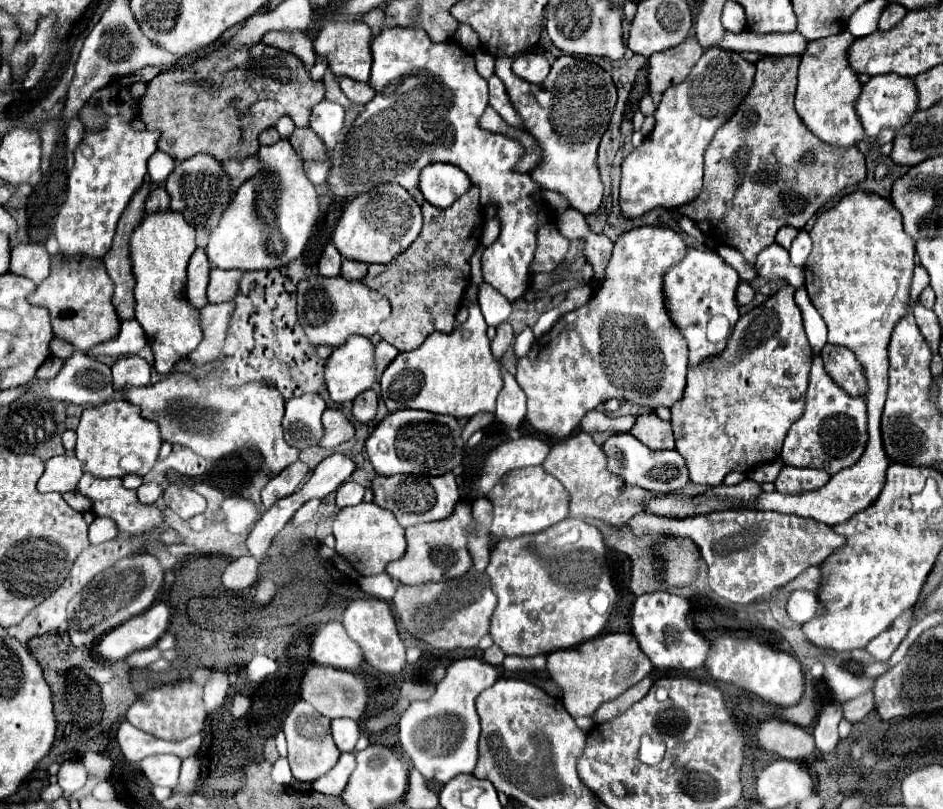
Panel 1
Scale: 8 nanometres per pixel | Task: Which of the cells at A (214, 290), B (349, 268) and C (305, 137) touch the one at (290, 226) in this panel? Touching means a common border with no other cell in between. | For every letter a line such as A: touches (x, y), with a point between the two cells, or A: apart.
A: touches (226, 269)
B: apart
C: touches (294, 149)

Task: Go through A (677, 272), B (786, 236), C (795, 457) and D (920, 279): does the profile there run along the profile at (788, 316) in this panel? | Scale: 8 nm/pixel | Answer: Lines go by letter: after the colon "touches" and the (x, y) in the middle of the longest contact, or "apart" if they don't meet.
A: touches (710, 358)
B: apart
C: touches (803, 407)
D: apart

